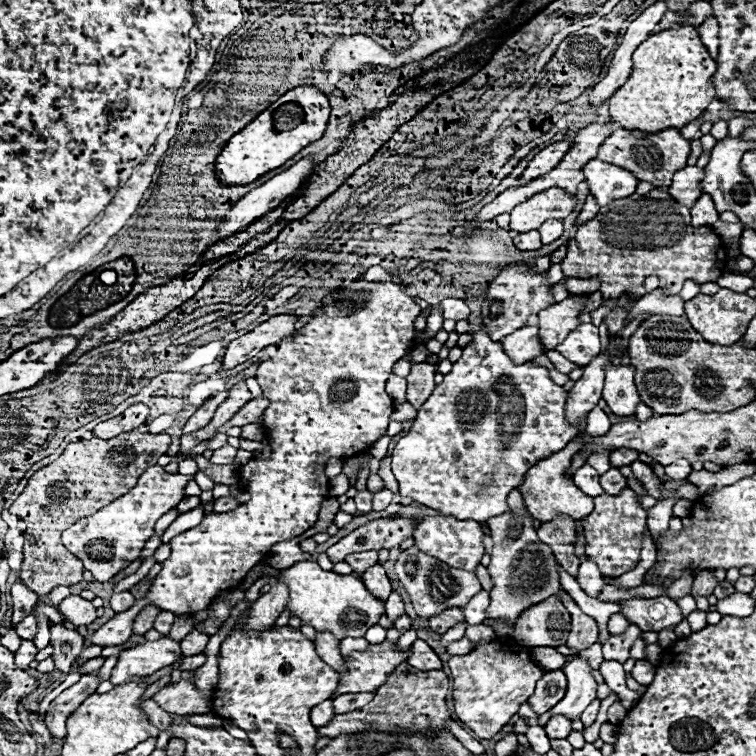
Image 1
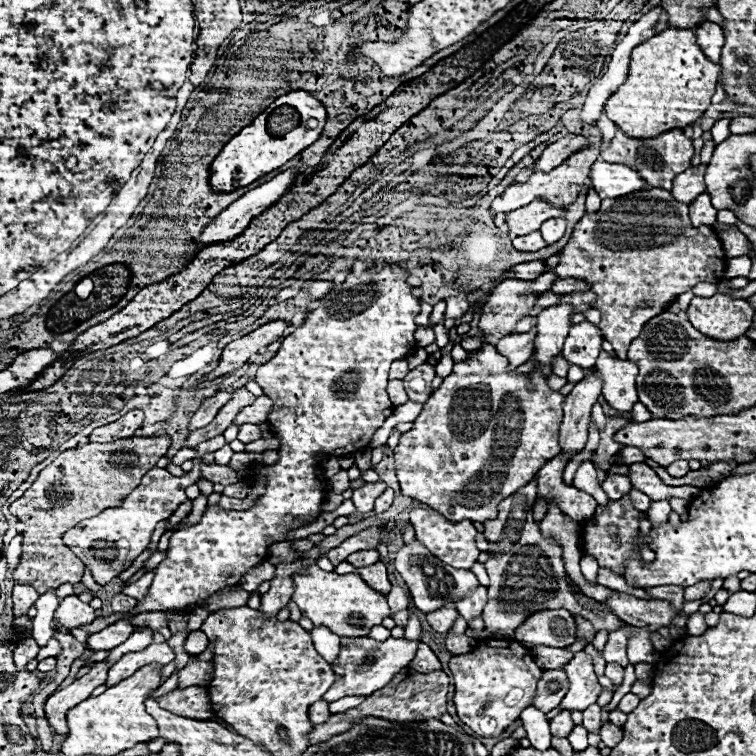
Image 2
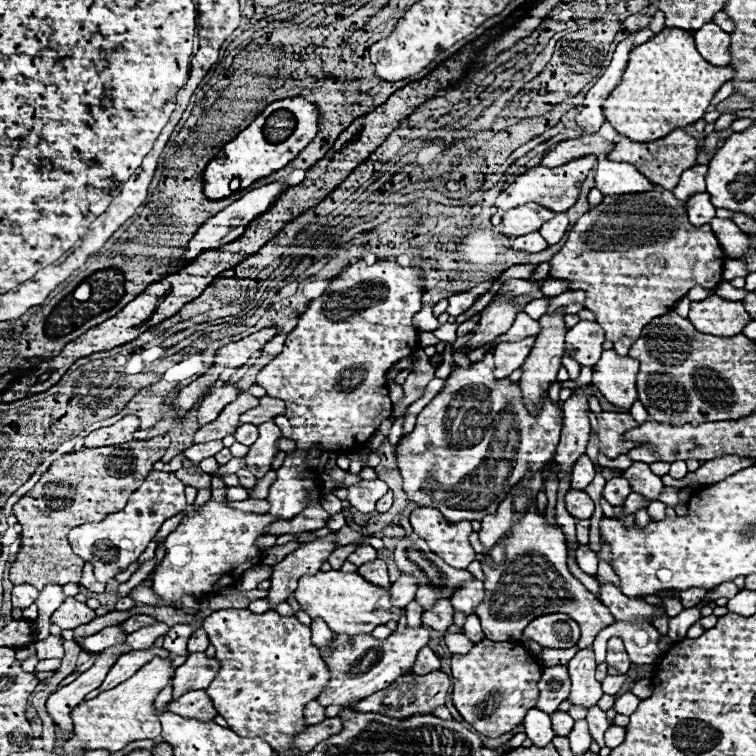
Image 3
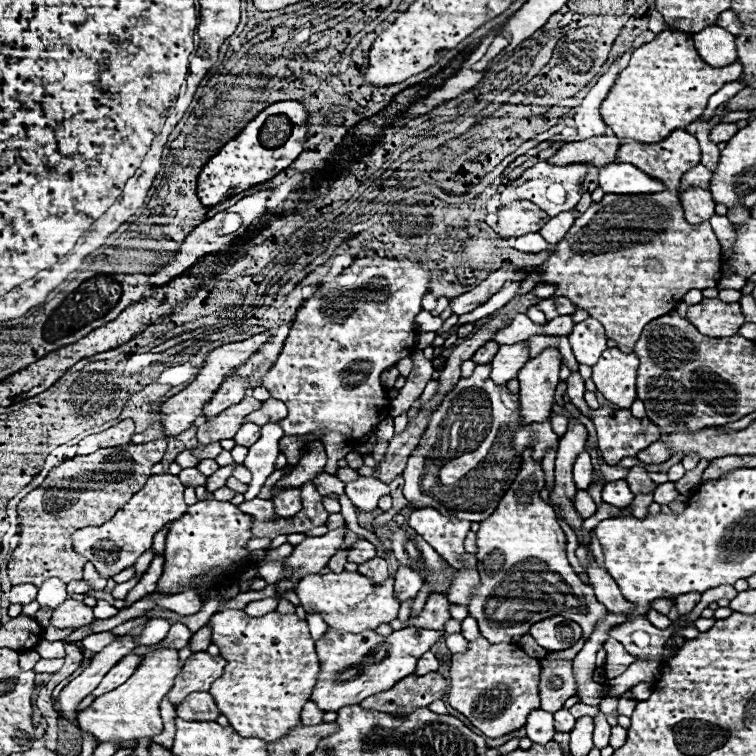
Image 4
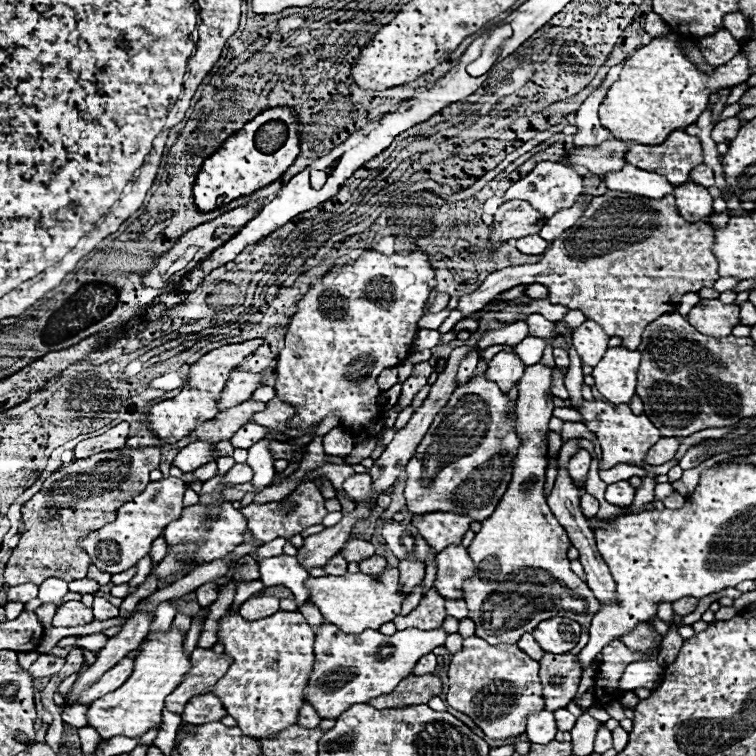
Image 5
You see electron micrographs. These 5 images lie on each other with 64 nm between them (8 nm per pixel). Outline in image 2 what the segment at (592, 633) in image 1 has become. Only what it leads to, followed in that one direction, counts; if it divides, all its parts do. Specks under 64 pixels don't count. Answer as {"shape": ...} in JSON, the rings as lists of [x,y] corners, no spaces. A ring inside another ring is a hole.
{"shape":[[[576,616],[576,626],[578,626],[578,630],[576,630],[576,642],[578,640],[586,640],[586,644],[590,644],[594,640],[594,636],[596,636],[592,624],[588,620],[584,620],[582,616]]]}

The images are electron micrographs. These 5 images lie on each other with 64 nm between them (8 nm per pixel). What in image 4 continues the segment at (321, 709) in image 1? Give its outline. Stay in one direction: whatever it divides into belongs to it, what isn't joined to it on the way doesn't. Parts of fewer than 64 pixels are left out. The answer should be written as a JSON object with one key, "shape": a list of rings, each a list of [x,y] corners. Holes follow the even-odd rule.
{"shape":[[[308,702],[302,710],[302,724],[304,726],[316,726],[322,722],[322,710],[318,710],[318,706],[314,706],[314,702]]]}

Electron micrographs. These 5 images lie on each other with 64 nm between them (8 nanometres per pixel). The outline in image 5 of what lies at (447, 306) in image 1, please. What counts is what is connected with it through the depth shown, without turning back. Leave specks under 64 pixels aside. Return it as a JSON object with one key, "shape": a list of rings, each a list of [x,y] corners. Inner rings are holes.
{"shape":[[[608,190],[604,196],[592,198],[582,218],[568,228],[560,238],[556,238],[540,262],[526,266],[506,266],[490,274],[478,290],[466,294],[458,300],[456,310],[470,316],[490,304],[498,294],[520,284],[544,284],[548,288],[548,300],[554,304],[564,304],[570,310],[582,310],[586,318],[598,322],[608,336],[620,336],[622,346],[636,350],[644,328],[658,316],[674,312],[680,298],[686,292],[698,292],[700,288],[712,288],[718,276],[718,260],[712,252],[714,230],[710,224],[696,222],[690,224],[678,214],[674,194],[666,194],[660,200],[642,198],[634,194],[622,194]]]}

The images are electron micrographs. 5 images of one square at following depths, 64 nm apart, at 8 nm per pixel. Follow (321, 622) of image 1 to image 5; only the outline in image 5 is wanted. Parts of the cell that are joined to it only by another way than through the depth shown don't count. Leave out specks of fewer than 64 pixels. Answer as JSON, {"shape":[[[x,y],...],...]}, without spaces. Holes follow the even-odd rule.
{"shape":[[[386,566],[382,578],[372,578],[368,574],[344,574],[344,576],[310,576],[304,586],[310,590],[306,602],[312,602],[322,612],[324,620],[338,626],[346,634],[360,634],[364,630],[378,630],[382,624],[392,622],[402,608],[404,594],[398,588],[398,568]]]}

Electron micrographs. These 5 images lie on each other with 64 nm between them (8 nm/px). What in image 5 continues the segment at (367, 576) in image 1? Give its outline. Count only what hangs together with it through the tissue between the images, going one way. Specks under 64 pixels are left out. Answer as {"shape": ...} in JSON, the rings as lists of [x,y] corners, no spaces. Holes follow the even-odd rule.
{"shape":[[[376,554],[372,558],[366,558],[360,562],[360,572],[370,574],[370,576],[380,576],[384,568],[386,568],[386,560],[382,556],[376,556]]]}

